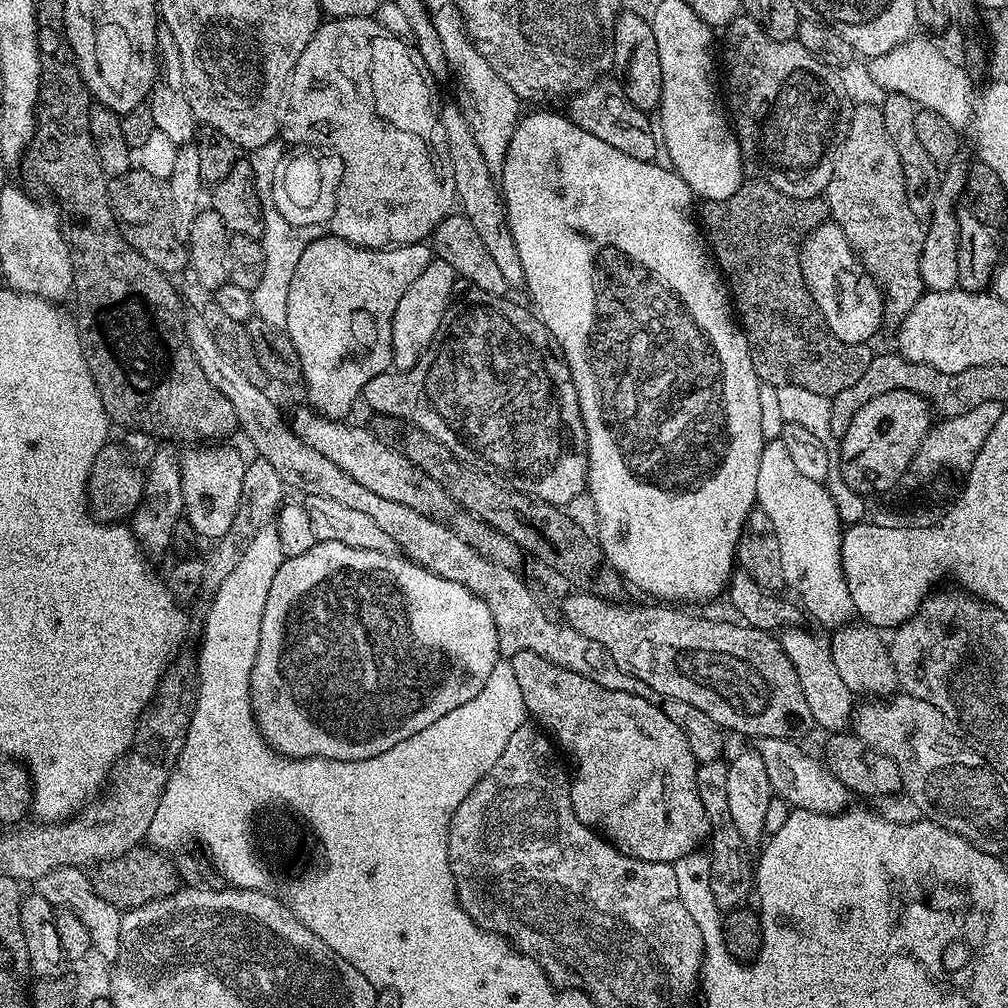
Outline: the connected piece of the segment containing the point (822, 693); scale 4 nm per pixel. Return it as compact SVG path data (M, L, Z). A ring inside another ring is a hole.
M789 626L779 633L778 639L782 650L794 666L798 680L802 682L802 692L806 694L806 702L810 705L812 723L817 729L825 728L825 733L835 734L849 727L854 711L854 693L848 689L846 682L838 674L838 666L834 666L831 647L824 644L804 626Z

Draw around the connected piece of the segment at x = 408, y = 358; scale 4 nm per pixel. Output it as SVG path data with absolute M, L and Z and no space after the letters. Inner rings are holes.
M434 258L426 266L426 270L422 270L422 274L418 274L418 278L414 278L410 286L406 286L406 294L402 294L398 310L394 310L392 319L392 362L397 369L412 368L427 351L453 303L452 291L456 284L458 285L458 277L454 266L450 266L450 262Z

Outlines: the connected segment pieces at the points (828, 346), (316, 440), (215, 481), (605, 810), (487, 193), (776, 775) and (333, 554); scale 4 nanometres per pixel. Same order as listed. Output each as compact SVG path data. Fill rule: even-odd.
M754 179L741 184L738 190L734 190L734 194L730 194L730 198L706 200L698 208L699 227L726 281L730 303L740 329L744 331L752 365L760 383L772 384L776 389L782 386L802 386L802 390L811 390L813 394L831 398L854 386L854 382L862 378L874 352L868 344L847 344L834 338L804 281L800 245L809 232L828 219L828 202L820 196L790 198L765 180Z
M303 406L290 416L290 427L301 438L320 454L326 454L336 466L346 474L350 474L356 482L362 482L366 490L374 490L382 498L390 498L392 502L402 502L424 516L433 518L443 517L443 512L450 505L447 490L434 478L418 470L397 449L383 444L372 433L371 427L351 428L344 424L343 419L332 420L328 416L321 416L311 407Z
M227 444L200 446L181 459L183 498L186 518L199 535L208 540L220 539L234 522L241 500L245 457Z
M520 652L511 657L511 662L522 689L525 713L531 719L533 716L537 720L533 721L561 749L568 751L567 759L574 773L570 780L570 802L574 814L586 827L599 832L630 858L671 865L697 851L700 843L709 839L706 806L702 806L702 798L698 798L698 761L690 750L686 734L659 704L651 704L646 698L622 690L606 690L606 686L598 686L598 682L590 682L590 678L582 678L582 674L574 674L574 670L566 670L533 652Z
M449 102L438 112L440 125L446 134L446 150L450 154L452 173L454 174L454 190L459 211L470 222L474 222L474 230L482 237L482 246L486 246L486 254L494 258L498 270L502 270L502 278L506 278L509 289L515 290L523 285L524 271L518 258L518 250L514 246L514 238L508 229L502 193L493 172L486 166L486 158L482 158L482 150L478 150L478 142L474 142L474 133L470 131L470 122L462 114L459 104Z
M759 738L754 749L761 756L770 776L770 786L779 799L787 800L793 809L806 808L811 812L840 814L849 807L850 793L847 786L819 759L799 748L799 743L782 738Z
M322 540L306 550L306 554L287 557L282 566L278 566L274 582L270 582L270 594L266 594L266 606L260 613L260 621L262 630L252 671L252 709L266 742L281 756L291 756L293 760L311 756L327 760L374 758L398 746L398 742L403 742L405 738L418 734L418 730L426 730L426 726L438 722L438 718L458 710L458 706L470 702L470 698L477 696L482 686L486 686L490 670L494 670L496 661L501 659L494 618L490 618L486 602L482 602L482 598L475 596L466 586L429 572L403 555L362 550L342 542Z

